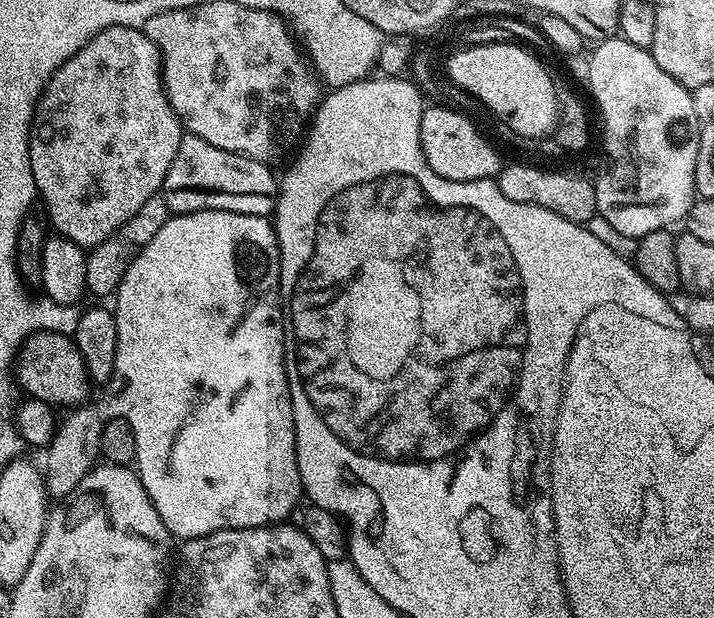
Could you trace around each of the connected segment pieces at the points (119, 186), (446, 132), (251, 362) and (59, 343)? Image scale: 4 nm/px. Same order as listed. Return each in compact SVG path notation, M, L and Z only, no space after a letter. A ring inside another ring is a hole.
M114 26L102 30L78 54L74 54L61 66L48 80L48 85L44 88L39 100L36 101L36 113L32 116L32 133L28 136L28 149L30 150L30 170L34 174L36 191L44 196L43 211L46 213L51 227L59 235L66 237L70 242L74 242L79 248L91 250L97 248L103 240L110 238L121 228L134 214L138 214L138 209L143 206L151 196L157 195L164 187L166 170L170 170L170 162L174 162L174 154L178 154L178 142L182 135L180 118L176 111L170 106L168 95L164 93L164 78L160 67L160 52L150 42L150 38L140 28L127 28L126 26Z
M425 107L420 119L420 145L430 170L434 170L434 174L442 174L442 178L470 182L499 177L502 159L492 149L491 142L472 125L470 117L452 108Z
M222 210L169 215L166 226L162 226L162 230L158 230L158 234L146 242L138 258L130 262L130 270L126 270L120 288L114 294L115 300L118 350L111 380L114 382L118 402L126 414L124 420L130 422L130 430L134 430L134 468L139 475L140 485L152 499L166 530L173 537L186 541L227 528L266 528L270 524L287 521L300 496L302 500L302 485L296 457L292 399L288 389L288 375L284 369L286 321L284 306L280 303L280 247L276 241L273 221L263 216ZM164 456L177 456L180 459L172 464L176 472L164 472L168 468Z
M33 332L24 340L16 354L14 379L29 397L41 400L57 409L71 410L89 399L90 381L86 362L78 350L75 339L64 332Z

